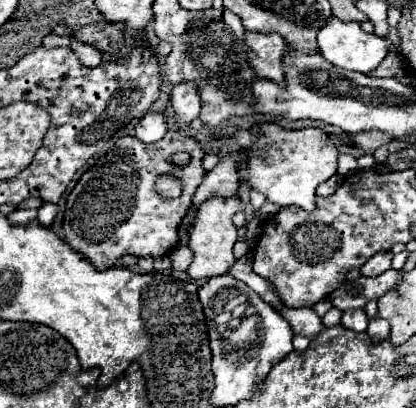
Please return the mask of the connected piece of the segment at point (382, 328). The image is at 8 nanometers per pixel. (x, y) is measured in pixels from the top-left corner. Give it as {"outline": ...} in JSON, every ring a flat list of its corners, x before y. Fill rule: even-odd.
{"outline":[[371,319,369,321,369,327,367,327,367,333,373,341,383,341,389,337,389,323,385,319]]}

